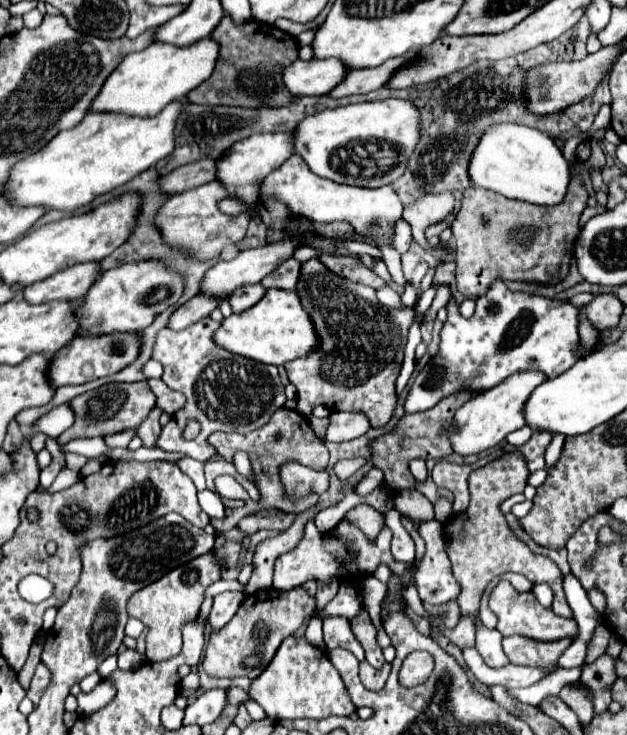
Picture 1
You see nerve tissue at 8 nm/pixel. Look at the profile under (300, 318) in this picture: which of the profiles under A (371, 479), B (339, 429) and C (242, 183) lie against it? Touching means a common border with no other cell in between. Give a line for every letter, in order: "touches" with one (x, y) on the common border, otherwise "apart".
A: apart
B: apart
C: apart

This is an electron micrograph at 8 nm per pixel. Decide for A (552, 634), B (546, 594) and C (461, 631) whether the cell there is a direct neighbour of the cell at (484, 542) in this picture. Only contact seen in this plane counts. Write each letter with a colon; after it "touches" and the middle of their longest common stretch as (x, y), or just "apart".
A: touches (560, 615)
B: touches (550, 589)
C: touches (469, 618)

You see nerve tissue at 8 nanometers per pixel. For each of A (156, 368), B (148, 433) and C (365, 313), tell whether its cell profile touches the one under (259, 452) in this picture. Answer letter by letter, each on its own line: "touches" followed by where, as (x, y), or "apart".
A: apart
B: apart
C: touches (301, 413)

